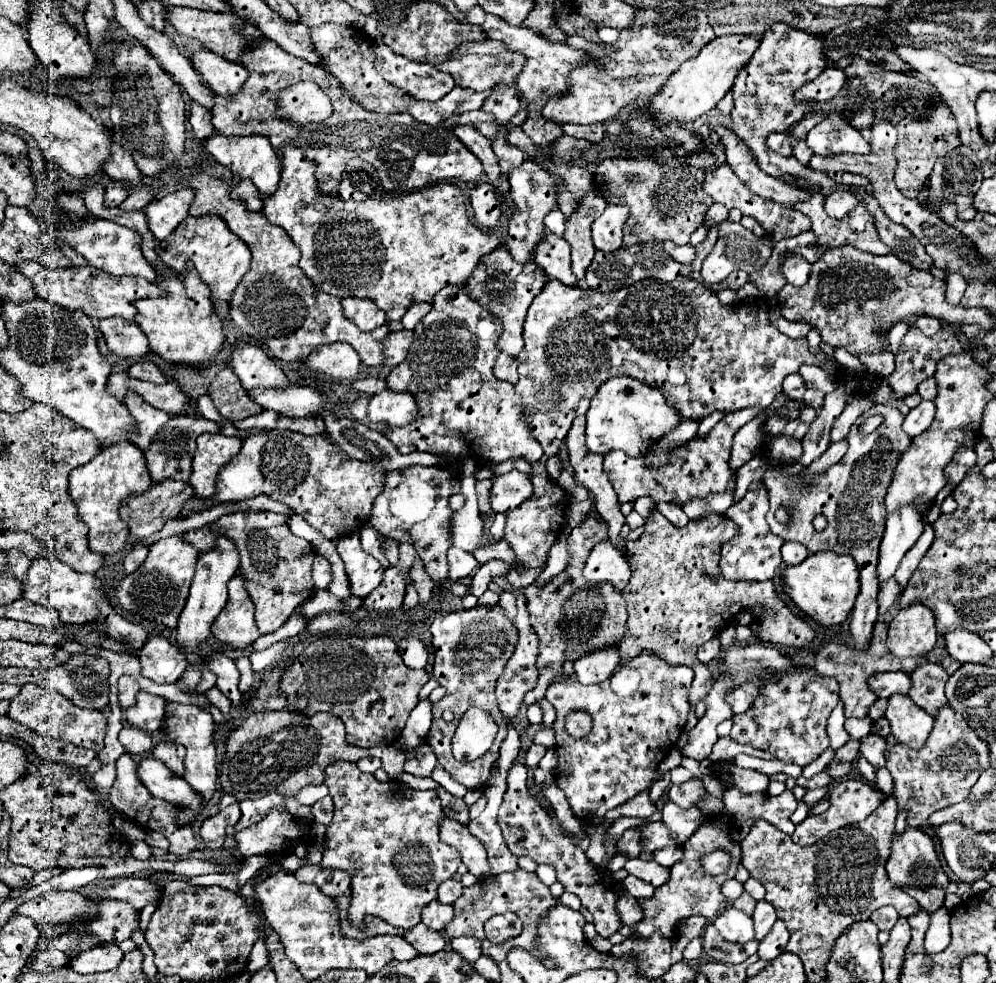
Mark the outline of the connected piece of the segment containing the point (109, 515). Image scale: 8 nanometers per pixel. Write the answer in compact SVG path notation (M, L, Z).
M113 443L95 455L87 465L75 467L69 475L69 493L79 509L79 517L89 527L89 549L101 555L111 555L123 549L129 535L127 523L119 517L121 499L143 493L151 485L151 475L147 471L145 455L131 443Z

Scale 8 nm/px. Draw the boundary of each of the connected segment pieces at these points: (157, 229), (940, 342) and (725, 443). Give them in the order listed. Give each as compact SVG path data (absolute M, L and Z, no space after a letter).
M179 189L143 207L149 229L155 235L155 239L163 241L169 233L173 233L173 229L189 215L187 209L193 197L195 197L193 189Z
M911 327L907 331L907 335L901 341L899 351L895 353L895 371L887 377L883 377L883 381L887 381L887 385L893 389L893 393L901 399L905 399L907 395L917 393L917 385L929 377L935 375L935 367L937 361L947 357L947 355L955 355L961 353L961 343L957 337L953 337L951 331L947 329L939 329L933 337L925 337L917 327Z
M745 407L743 411L735 411L731 415L725 415L705 437L695 437L691 441L687 441L683 447L677 447L667 463L663 467L647 467L645 459L633 459L625 453L607 453L605 459L605 473L609 475L609 481L613 485L613 489L617 491L619 503L621 503L621 479L627 479L627 485L623 487L627 501L635 501L637 497L651 497L653 501L679 501L679 503L687 503L689 499L695 497L705 497L709 493L715 491L725 491L733 485L733 471L729 469L729 457L731 457L731 445L733 445L733 437L735 433L747 423L751 421L755 415L763 413L763 407Z

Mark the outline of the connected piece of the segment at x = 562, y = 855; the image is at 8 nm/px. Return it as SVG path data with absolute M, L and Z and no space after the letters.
M515 763L509 771L509 789L499 807L499 825L503 829L503 837L517 857L531 857L535 863L551 865L557 871L557 881L565 887L565 891L575 893L581 899L581 905L595 917L593 925L601 937L611 937L621 929L621 917L617 913L617 899L621 891L621 883L611 881L609 869L595 867L585 851L575 843L573 835L567 835L557 819L551 815L549 807L539 801L527 789L527 767L523 763Z

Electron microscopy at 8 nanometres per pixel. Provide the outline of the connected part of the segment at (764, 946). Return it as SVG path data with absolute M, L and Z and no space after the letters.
M777 919L773 929L769 931L769 935L759 943L757 955L765 961L771 961L771 959L775 959L777 955L781 955L785 951L787 941L789 941L789 931L787 931L785 923L781 919Z

